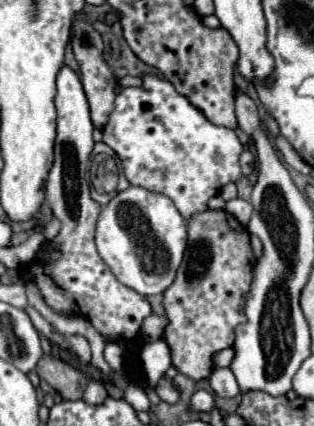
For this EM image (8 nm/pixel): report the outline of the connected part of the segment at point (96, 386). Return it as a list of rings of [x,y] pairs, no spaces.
[[[90,381],[90,383],[88,383],[88,387],[86,387],[86,391],[84,391],[84,401],[86,401],[86,403],[98,405],[98,403],[102,403],[106,397],[108,397],[108,393],[106,393],[106,387],[102,385],[102,381]]]

